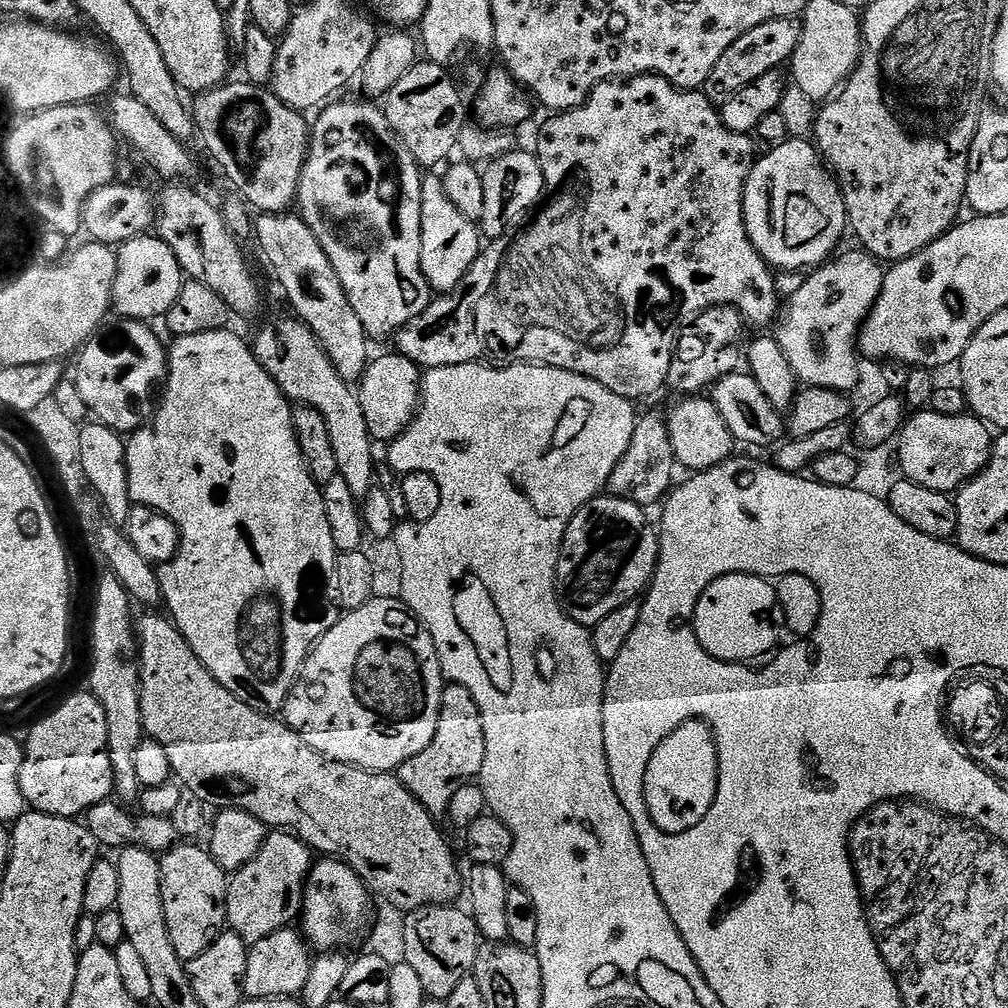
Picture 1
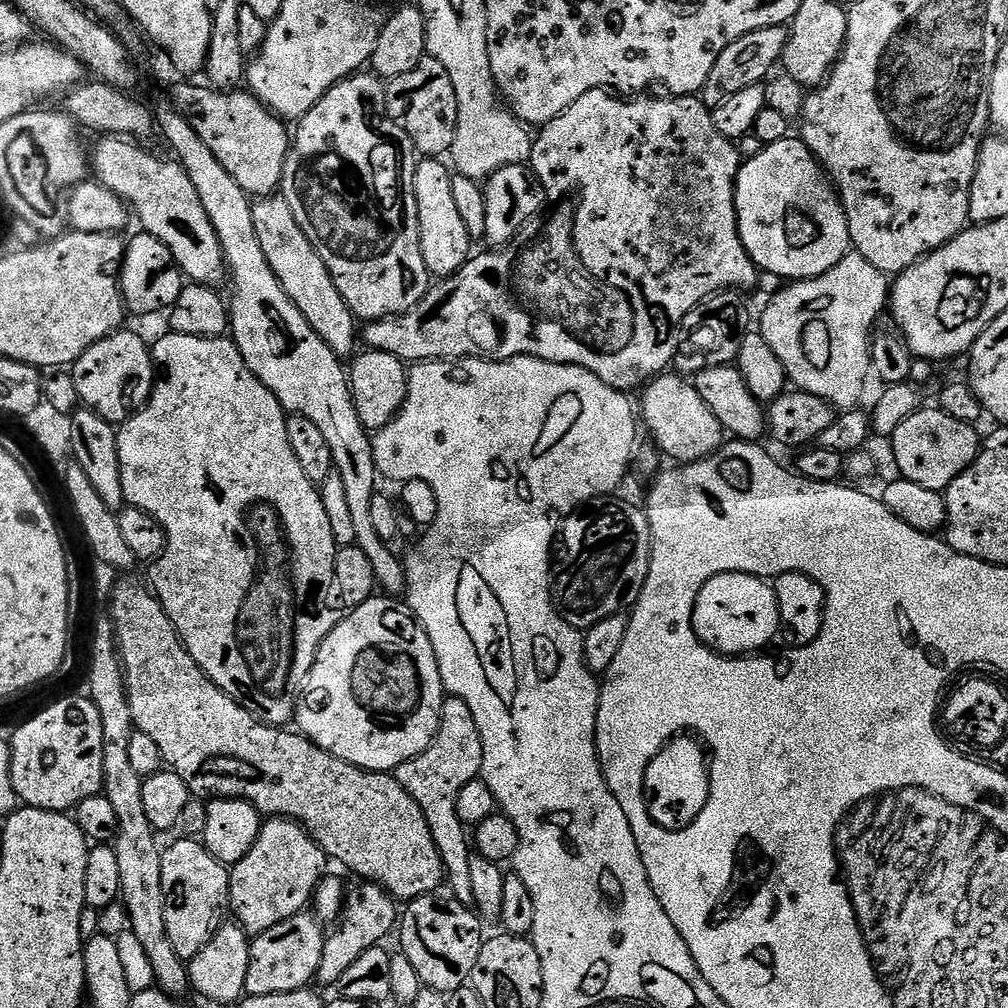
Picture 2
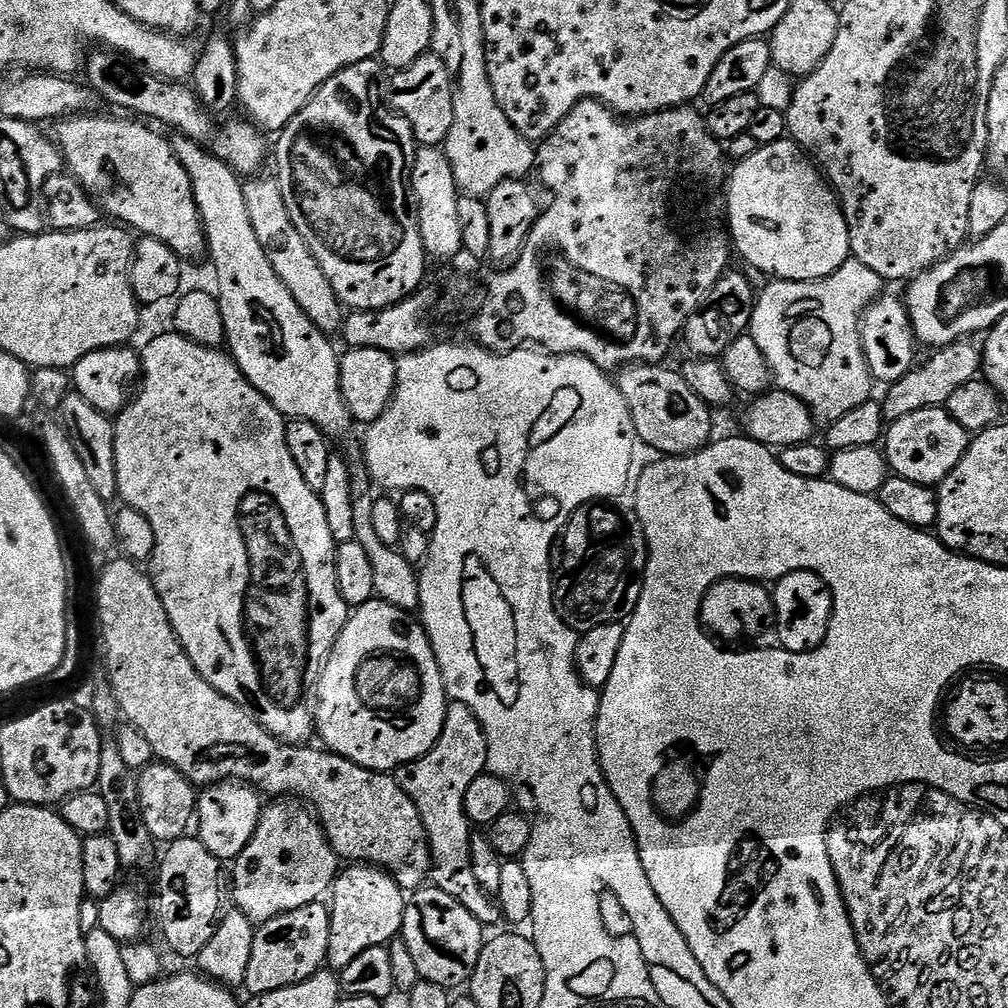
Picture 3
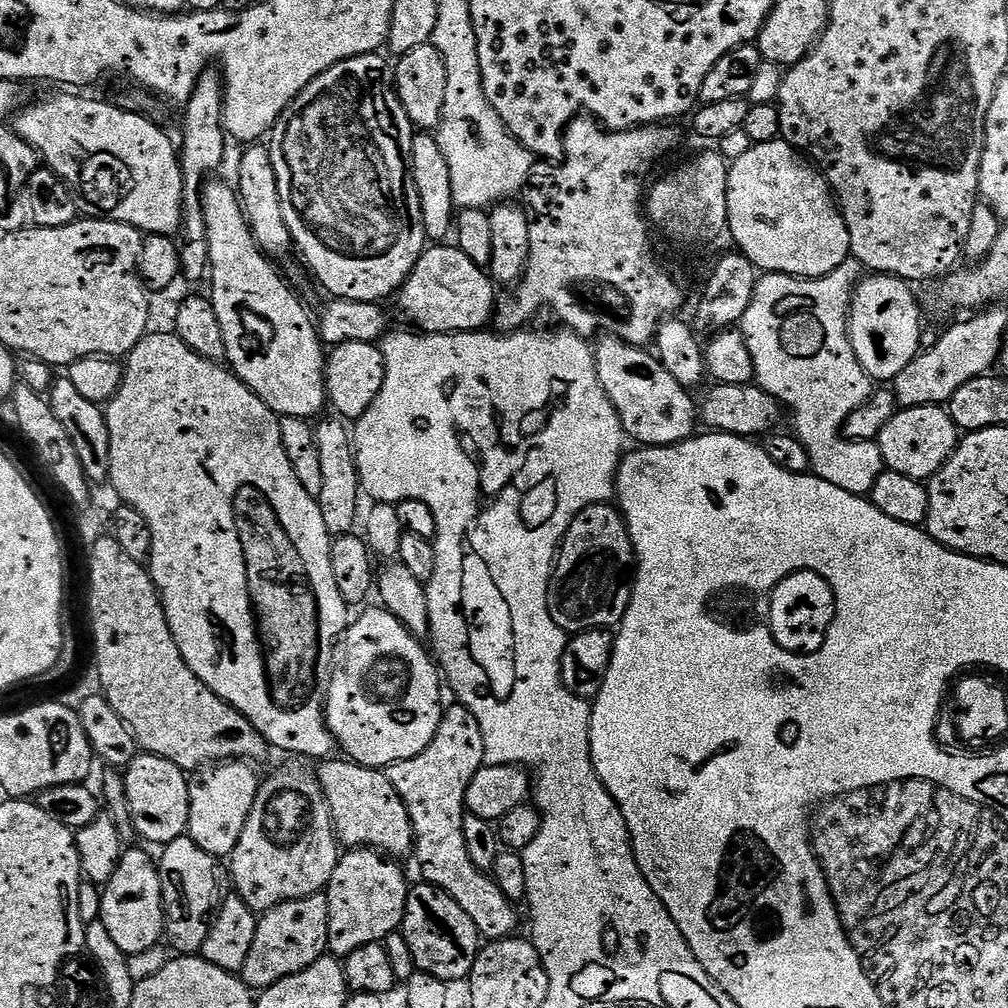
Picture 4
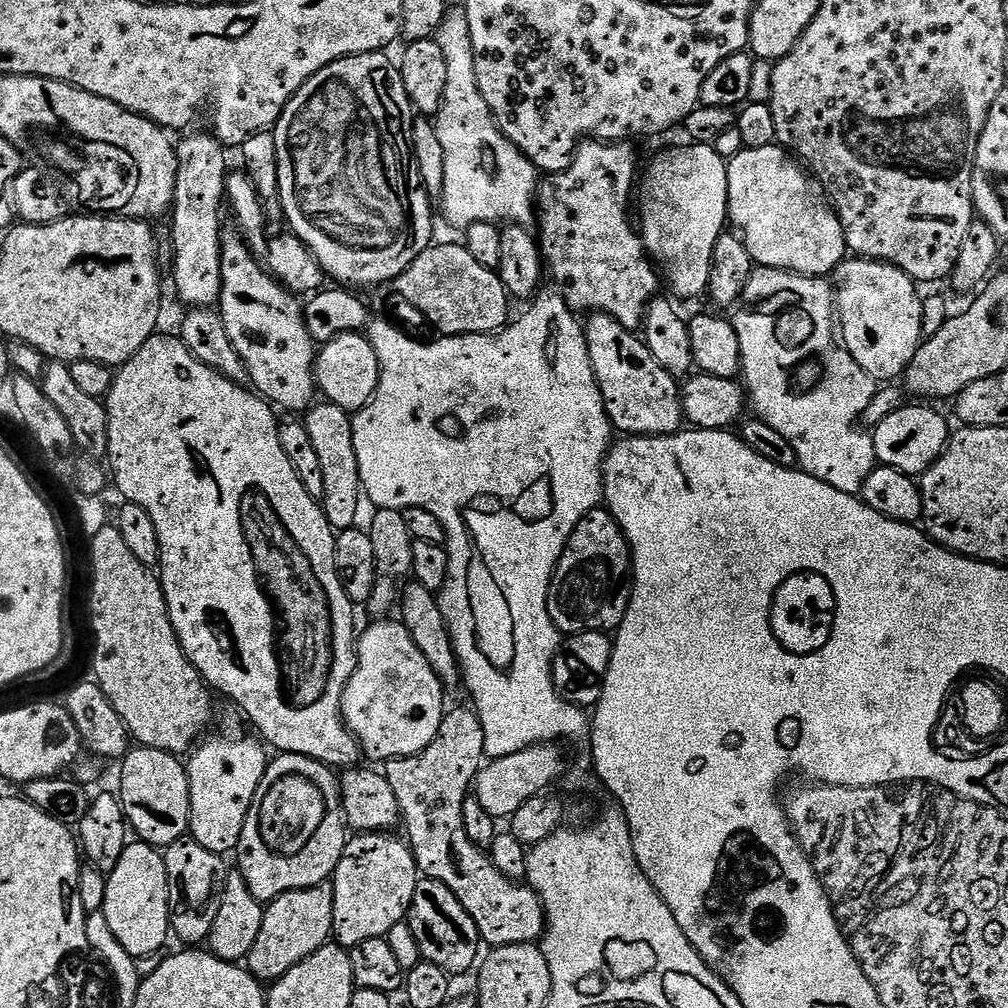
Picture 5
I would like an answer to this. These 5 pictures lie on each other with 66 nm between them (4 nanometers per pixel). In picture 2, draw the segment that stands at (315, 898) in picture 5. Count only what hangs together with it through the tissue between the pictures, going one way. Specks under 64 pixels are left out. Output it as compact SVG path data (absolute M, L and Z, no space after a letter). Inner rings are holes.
M301 914L270 926L250 943L250 970L246 970L245 993L286 994L299 988L309 987L316 980L316 971L322 962L322 950L326 939L325 925L315 915Z

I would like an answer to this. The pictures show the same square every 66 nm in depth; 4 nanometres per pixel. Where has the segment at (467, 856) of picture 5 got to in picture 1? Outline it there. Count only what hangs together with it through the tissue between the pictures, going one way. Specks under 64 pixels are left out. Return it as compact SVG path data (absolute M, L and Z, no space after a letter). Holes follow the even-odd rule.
M449 683L442 694L438 730L434 730L430 746L405 762L398 769L398 775L402 786L406 786L418 802L422 802L430 815L444 818L448 815L454 793L479 777L482 758L486 758L486 734L482 734L482 714L478 710L478 702L474 702L474 694L470 694L466 686Z

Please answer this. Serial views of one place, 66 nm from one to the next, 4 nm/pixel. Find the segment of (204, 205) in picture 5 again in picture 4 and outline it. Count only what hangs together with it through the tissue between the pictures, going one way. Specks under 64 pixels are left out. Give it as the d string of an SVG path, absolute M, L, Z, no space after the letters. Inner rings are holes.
M216 66L205 68L204 72L197 78L194 90L190 94L184 112L184 141L179 141L178 155L180 158L180 169L184 179L184 222L182 225L182 237L184 242L179 245L180 267L184 275L195 278L209 271L208 267L208 243L206 243L206 226L204 225L204 215L200 213L200 193L203 192L206 178L211 177L220 168L220 163L224 160L224 140L226 133L224 130L224 77Z

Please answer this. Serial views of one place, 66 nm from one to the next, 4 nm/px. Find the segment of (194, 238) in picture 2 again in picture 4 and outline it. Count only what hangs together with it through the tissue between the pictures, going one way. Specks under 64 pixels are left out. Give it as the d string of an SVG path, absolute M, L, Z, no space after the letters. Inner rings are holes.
M84 94L68 95L72 96L48 96L21 108L14 117L14 131L69 189L80 191L85 202L100 211L97 213L139 228L144 234L175 237L181 231L185 211L184 179L174 140L172 144L171 138L156 125L157 121L141 113L128 112L114 102L87 100Z

